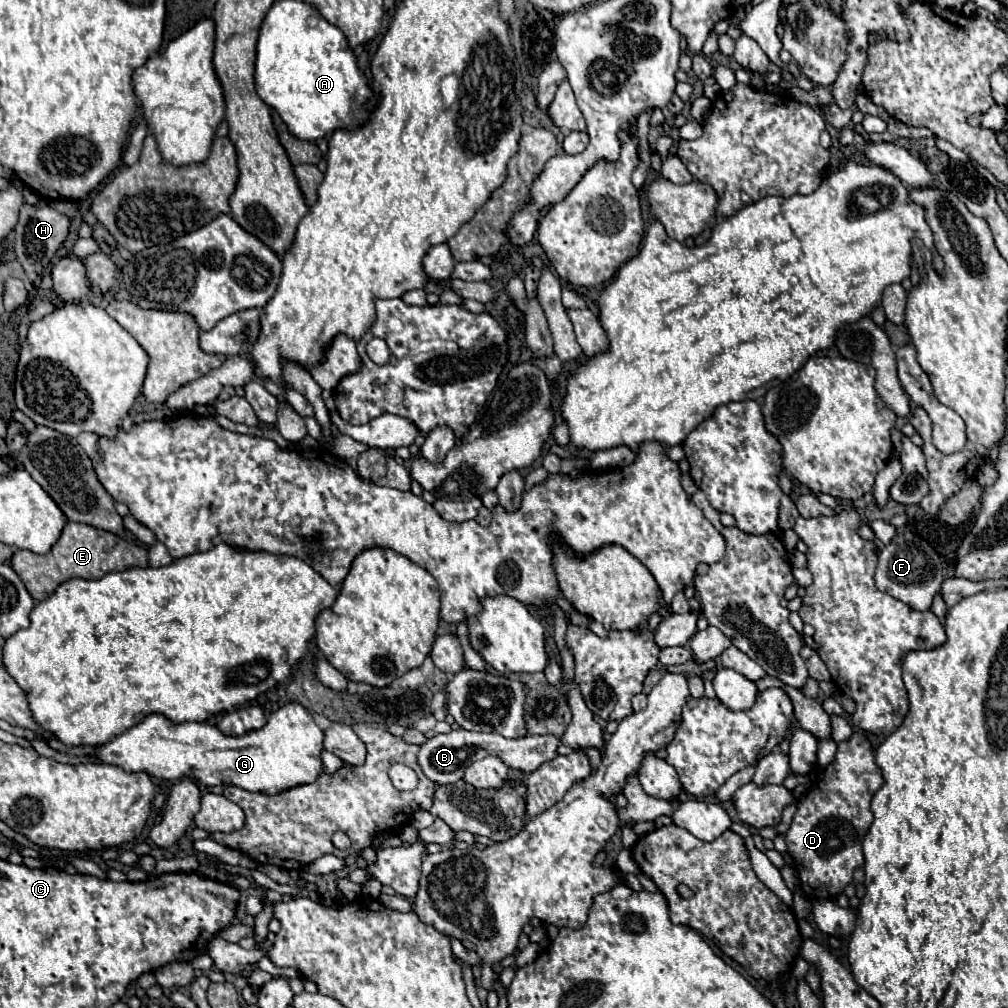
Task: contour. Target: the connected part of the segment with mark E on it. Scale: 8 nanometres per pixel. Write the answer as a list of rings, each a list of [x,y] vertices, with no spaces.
[[[66,523],[58,543],[50,549],[50,553],[36,555],[32,551],[18,549],[12,555],[10,565],[24,581],[32,599],[44,601],[46,597],[50,597],[50,593],[54,593],[54,589],[62,581],[68,581],[74,577],[98,579],[98,577],[104,577],[106,573],[112,573],[112,571],[124,571],[130,567],[148,567],[148,551],[146,551],[146,547],[140,547],[136,543],[128,543],[126,539],[122,539],[114,533],[96,529],[92,525]]]

